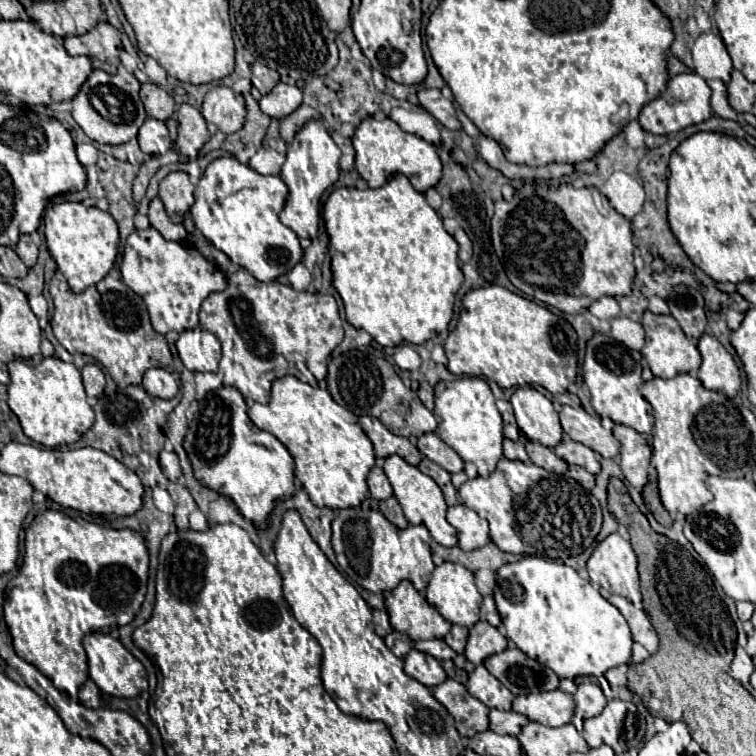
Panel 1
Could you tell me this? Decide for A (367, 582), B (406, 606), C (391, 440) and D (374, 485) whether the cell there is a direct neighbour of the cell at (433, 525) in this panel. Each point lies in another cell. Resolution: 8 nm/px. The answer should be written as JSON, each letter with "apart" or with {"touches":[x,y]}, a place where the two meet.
{"A":{"touches":[425,528]},"B":"apart","C":{"touches":[401,458]},"D":{"touches":[387,478]}}

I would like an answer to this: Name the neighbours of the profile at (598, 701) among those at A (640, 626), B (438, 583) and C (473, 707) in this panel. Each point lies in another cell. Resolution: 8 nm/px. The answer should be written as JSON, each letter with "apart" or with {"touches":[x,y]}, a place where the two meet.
{"A":"apart","B":"apart","C":"apart"}

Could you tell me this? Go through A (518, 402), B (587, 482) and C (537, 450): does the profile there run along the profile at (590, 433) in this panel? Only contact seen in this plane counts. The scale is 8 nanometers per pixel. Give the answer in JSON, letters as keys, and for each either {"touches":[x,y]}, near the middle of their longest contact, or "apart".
{"A":{"touches":[560,422]},"B":"apart","C":"apart"}

